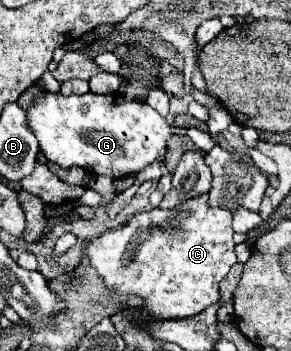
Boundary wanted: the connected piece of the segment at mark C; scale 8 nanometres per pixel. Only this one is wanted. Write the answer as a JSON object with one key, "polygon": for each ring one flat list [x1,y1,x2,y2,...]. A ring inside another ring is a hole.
{"polygon":[[204,193,204,195,192,197,190,201,184,201,184,203,178,205,176,209,152,209,150,213,138,213,138,215,134,215,126,225,122,225,122,227,118,227,118,229,110,229,110,231,106,231,104,235,88,241,88,243,86,243,86,255,88,255,90,263,92,263,92,267,96,269,96,273,102,277,102,281,104,281,104,285,106,285,106,289,108,289,110,293,114,293,114,295,118,295,118,297,122,297,122,299,142,297,142,305,140,305,138,309,143,309,141,311,144,314,148,314,151,319,184,319,184,317,194,317,194,315,198,315,202,309,218,303,218,299,220,299,220,291,218,291,218,289,220,289,220,281,228,275,228,271,232,269,232,265,238,263,236,253,234,253,232,235,234,235,234,231,232,231,232,213,230,213,228,209,214,209,214,207,210,207,210,205,208,205,208,193]]}

